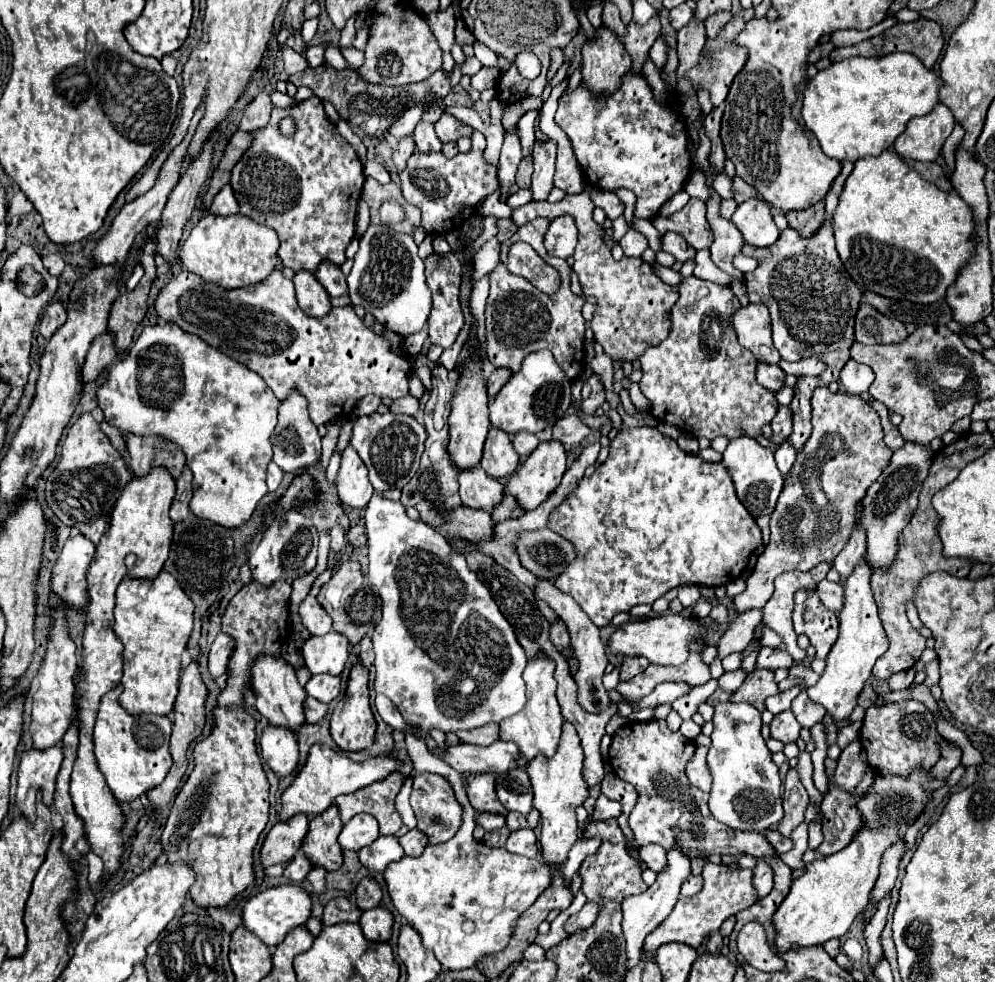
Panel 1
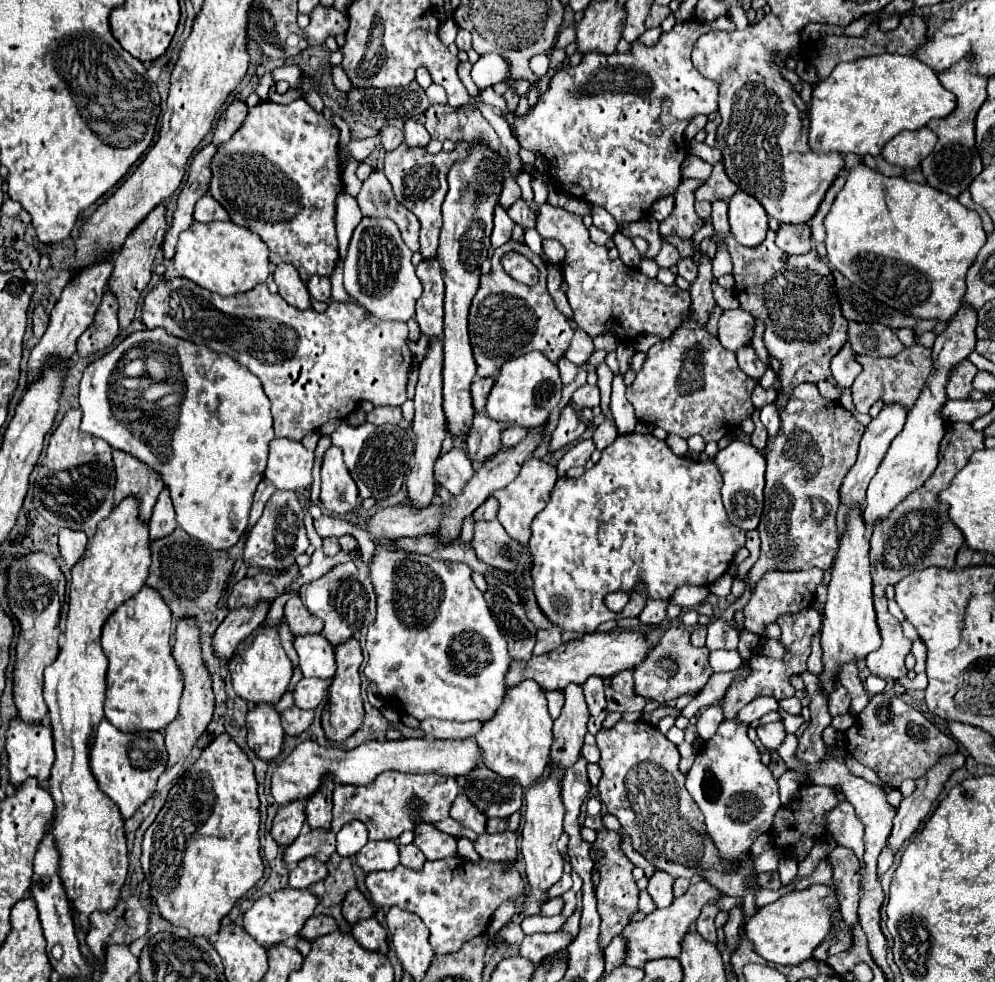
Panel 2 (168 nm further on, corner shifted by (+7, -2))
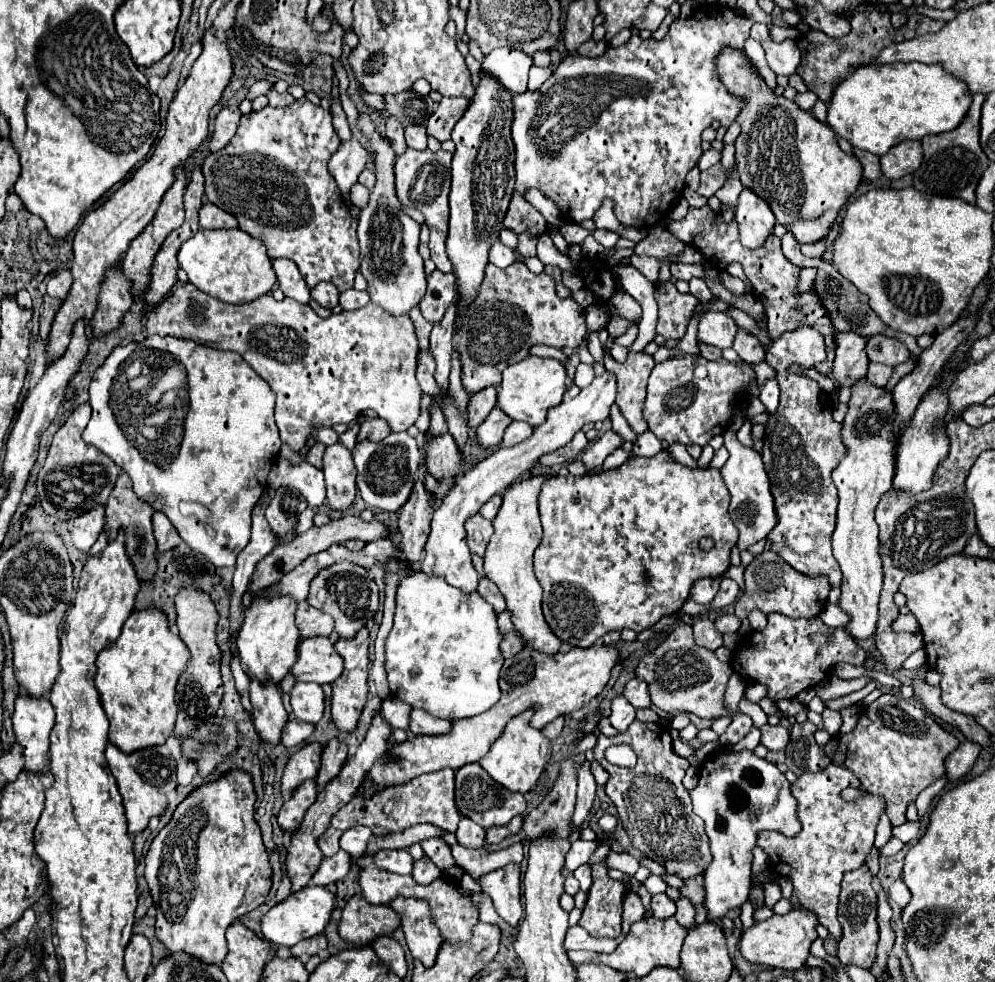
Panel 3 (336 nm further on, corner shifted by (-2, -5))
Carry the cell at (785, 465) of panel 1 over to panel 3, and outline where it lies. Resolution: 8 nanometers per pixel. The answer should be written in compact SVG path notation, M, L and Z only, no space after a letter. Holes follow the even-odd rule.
M773 378L765 380L759 386L759 400L767 406L767 412L775 412L777 410L777 396L779 396L779 386L777 386L777 382Z

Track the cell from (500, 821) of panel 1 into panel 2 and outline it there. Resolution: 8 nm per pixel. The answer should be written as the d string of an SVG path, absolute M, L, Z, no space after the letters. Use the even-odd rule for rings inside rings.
M448 817L448 819L440 821L440 823L436 823L436 827L440 827L442 831L446 831L448 835L458 835L460 831L464 831L464 829L466 829L460 821L456 821L456 819L452 819L452 817Z

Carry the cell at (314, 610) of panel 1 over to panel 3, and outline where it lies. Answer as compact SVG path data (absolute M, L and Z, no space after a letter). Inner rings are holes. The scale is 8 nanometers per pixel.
M307 602L297 604L297 628L301 638L311 636L331 636L333 632L333 618Z

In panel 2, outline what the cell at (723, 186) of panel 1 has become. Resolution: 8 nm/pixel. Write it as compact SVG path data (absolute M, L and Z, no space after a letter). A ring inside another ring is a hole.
M688 155L684 165L682 165L682 175L686 179L698 179L698 181L706 183L712 175L712 165L706 163L704 159L696 157L696 155Z

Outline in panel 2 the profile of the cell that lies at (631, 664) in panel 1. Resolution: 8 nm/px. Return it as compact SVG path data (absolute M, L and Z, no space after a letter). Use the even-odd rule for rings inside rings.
M622 671L622 673L618 673L618 675L614 675L614 677L610 679L610 687L612 687L614 691L622 693L624 697L632 697L632 695L634 695L632 685L634 685L632 671Z

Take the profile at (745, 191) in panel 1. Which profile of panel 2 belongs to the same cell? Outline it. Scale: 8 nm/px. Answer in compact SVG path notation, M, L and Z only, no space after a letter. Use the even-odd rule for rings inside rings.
M720 161L720 163L714 165L712 177L696 189L696 199L698 201L704 199L704 201L710 201L710 203L722 201L722 199L728 201L736 191L738 191L738 187L728 179L728 175L724 173L724 165Z

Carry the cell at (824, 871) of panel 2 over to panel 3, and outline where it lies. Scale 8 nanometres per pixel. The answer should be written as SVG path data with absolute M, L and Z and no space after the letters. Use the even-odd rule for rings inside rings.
M829 764L821 772L805 772L791 786L793 796L799 802L799 820L803 830L795 838L785 838L777 832L759 832L757 846L769 856L771 870L779 876L787 876L793 884L793 898L811 910L817 920L839 942L841 926L837 922L837 902L843 874L857 870L869 850L873 848L875 826L885 812L885 800L877 794L863 794L851 802L841 798L845 788L861 788L859 778L847 768Z

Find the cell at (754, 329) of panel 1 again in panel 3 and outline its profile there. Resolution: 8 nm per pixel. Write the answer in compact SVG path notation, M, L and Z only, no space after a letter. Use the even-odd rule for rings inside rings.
M703 312L697 324L697 342L713 344L721 350L733 346L733 336L737 324L729 314L723 312Z

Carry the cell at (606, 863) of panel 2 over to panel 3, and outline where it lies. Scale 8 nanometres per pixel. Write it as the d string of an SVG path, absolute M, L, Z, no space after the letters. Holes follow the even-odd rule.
M629 892L623 900L623 934L629 932L633 922L643 918L643 912L645 912L645 908L643 908L641 900L633 892Z

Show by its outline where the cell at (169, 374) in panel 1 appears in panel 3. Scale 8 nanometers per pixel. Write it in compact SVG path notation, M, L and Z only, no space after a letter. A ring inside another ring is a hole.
M147 336L143 342L117 346L97 368L89 394L93 414L83 432L83 440L97 446L129 474L133 480L133 492L151 504L153 510L163 512L193 552L205 556L213 566L233 568L237 554L249 544L251 512L267 486L267 474L281 448L279 430L273 420L275 396L269 384L265 384L265 380L261 380L261 376L257 376L257 372L253 372L253 368L233 352L213 350L193 340ZM133 362L149 364L151 370L163 372L173 364L181 364L179 370L183 368L185 372L185 386L165 392L165 396L175 396L175 402L149 404L147 400L139 400L139 392L129 388L129 378L125 376L127 366Z

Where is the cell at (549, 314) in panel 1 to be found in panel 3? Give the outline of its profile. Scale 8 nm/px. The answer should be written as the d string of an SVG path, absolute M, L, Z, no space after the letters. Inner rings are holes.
M489 262L485 268L485 278L483 278L481 290L477 292L477 296L469 304L469 308L455 320L453 348L455 348L455 352L459 352L463 388L467 394L475 394L487 386L499 386L501 372L507 366L511 366L513 362L527 358L531 346L547 344L553 348L561 348L561 346L577 348L581 344L581 340L585 338L585 334L587 334L585 310L573 298L559 298L555 294L555 280L551 276L547 276L545 272L539 276L531 274L523 262L515 262L513 266L509 266L505 270L501 270Z

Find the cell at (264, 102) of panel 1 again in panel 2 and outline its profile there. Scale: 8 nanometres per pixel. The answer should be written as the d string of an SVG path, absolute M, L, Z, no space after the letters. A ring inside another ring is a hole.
M234 99L230 103L230 107L226 109L224 117L220 117L214 137L212 137L212 143L216 143L216 145L226 143L242 127L242 123L246 121L246 115L248 115L248 105L244 101Z

